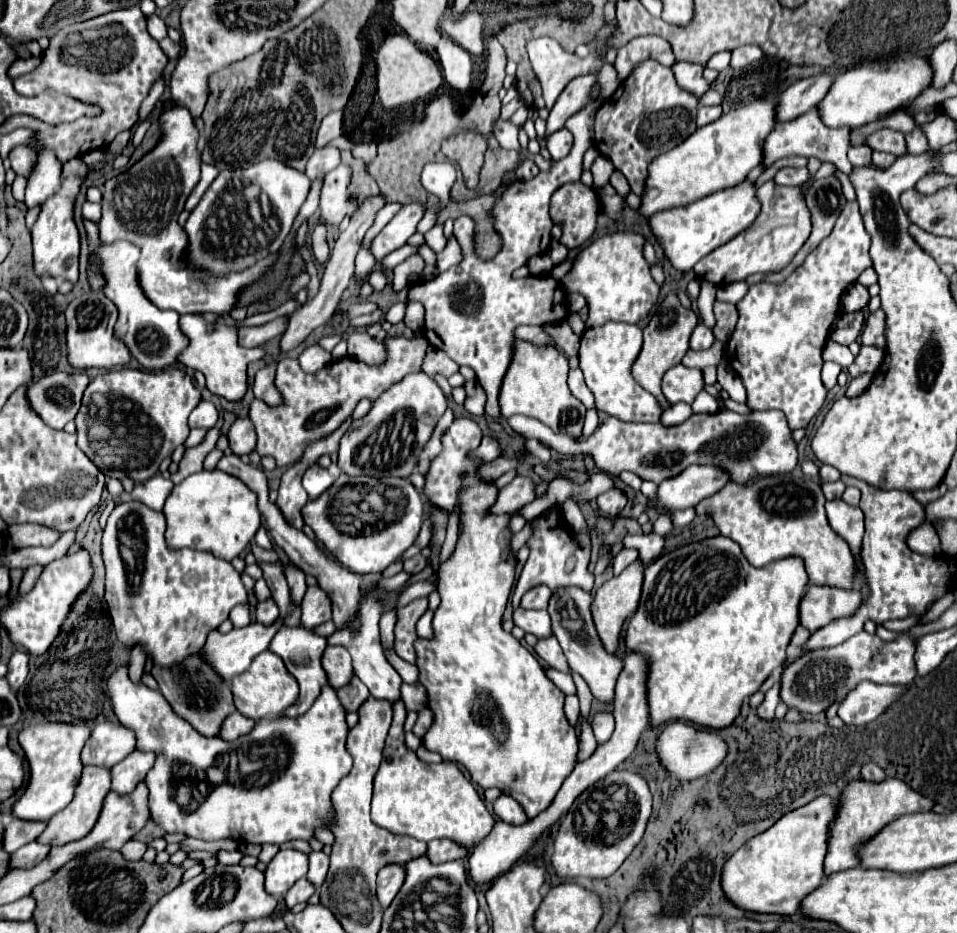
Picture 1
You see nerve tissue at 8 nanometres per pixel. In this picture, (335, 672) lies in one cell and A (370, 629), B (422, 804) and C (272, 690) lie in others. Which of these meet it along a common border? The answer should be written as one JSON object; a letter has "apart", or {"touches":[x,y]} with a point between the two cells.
{"A":{"touches":[349,655]},"B":"apart","C":"apart"}

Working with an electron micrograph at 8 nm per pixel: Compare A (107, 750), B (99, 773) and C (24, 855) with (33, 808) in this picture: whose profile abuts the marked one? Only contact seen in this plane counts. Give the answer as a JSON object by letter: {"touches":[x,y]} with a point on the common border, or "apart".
{"A":{"touches":[84,745]},"B":{"touches":[73,796]},"C":"apart"}

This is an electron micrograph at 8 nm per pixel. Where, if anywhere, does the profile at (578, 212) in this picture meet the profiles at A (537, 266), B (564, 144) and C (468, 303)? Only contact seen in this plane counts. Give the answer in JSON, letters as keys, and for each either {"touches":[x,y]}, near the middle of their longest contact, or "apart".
{"A":"apart","B":"apart","C":{"touches":[552,197]}}

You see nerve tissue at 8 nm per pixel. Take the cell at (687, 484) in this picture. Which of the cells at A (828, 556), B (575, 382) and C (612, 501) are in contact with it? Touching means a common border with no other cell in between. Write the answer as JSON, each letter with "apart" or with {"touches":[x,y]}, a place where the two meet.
{"A":{"touches":[713,494]},"B":"apart","C":"apart"}

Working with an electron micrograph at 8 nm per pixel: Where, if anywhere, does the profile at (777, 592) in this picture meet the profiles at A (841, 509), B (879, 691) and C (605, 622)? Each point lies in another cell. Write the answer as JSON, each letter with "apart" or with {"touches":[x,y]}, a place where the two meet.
{"A":"apart","B":"apart","C":{"touches":[640,593]}}

